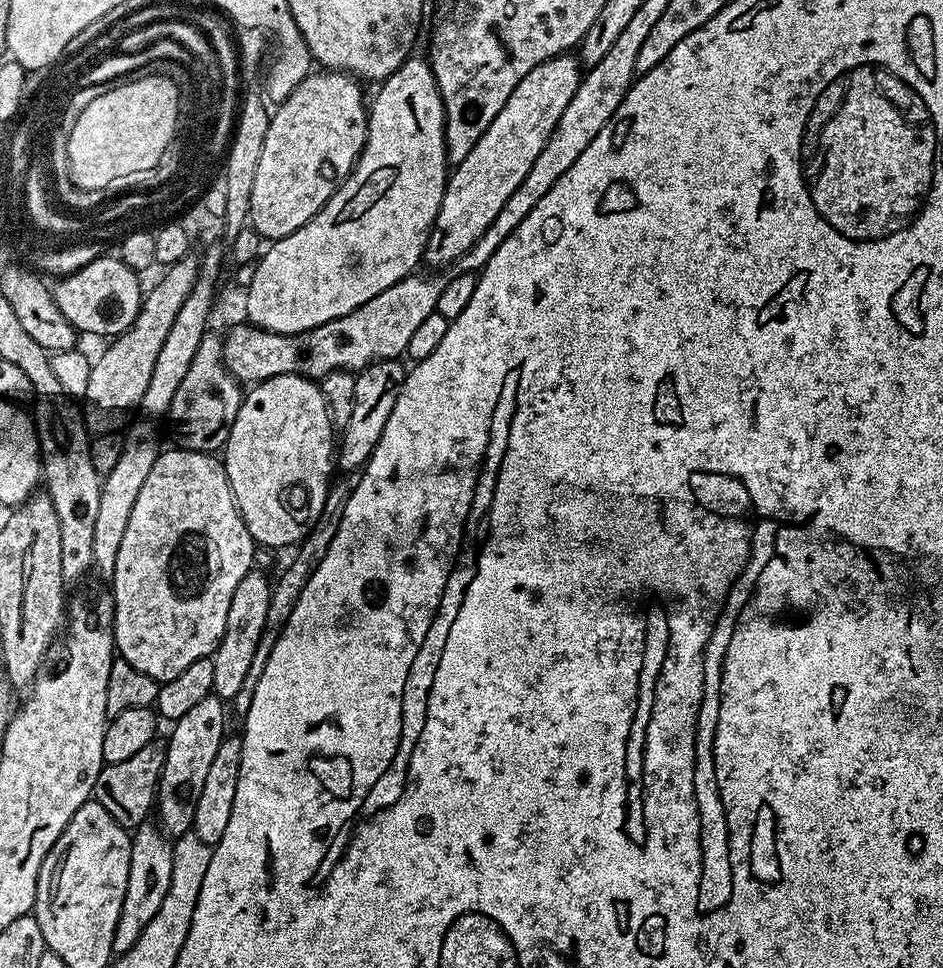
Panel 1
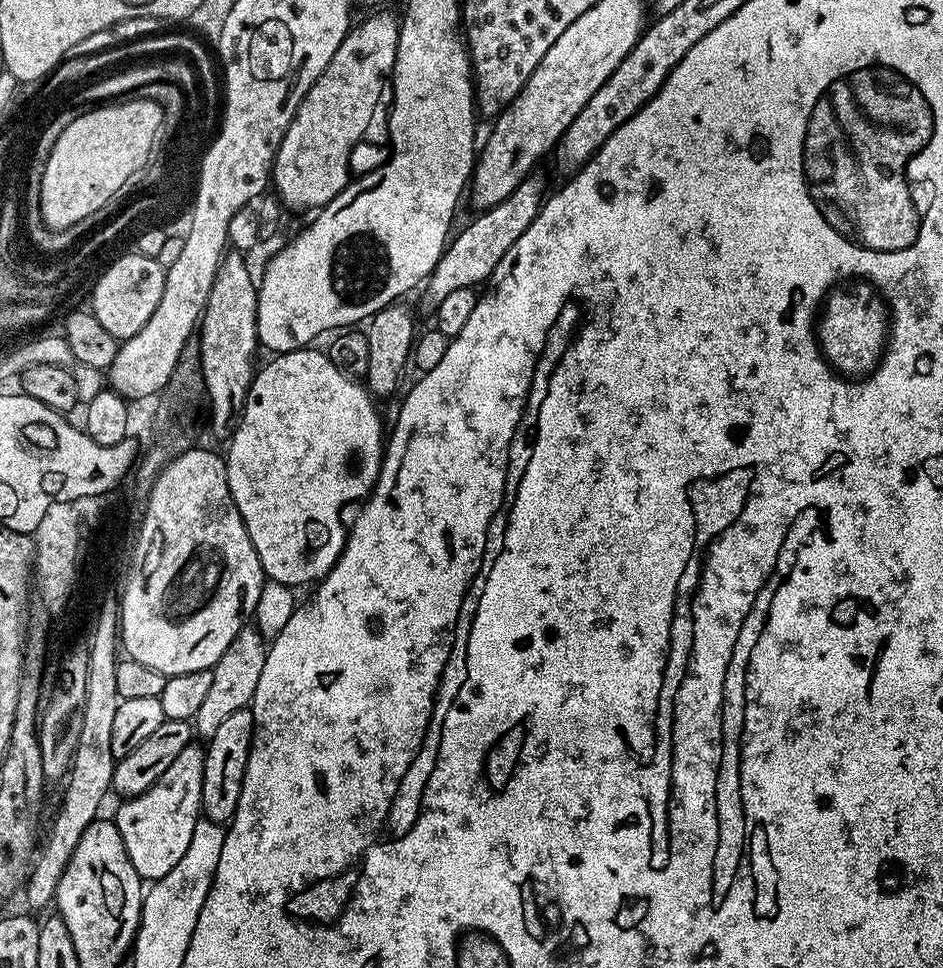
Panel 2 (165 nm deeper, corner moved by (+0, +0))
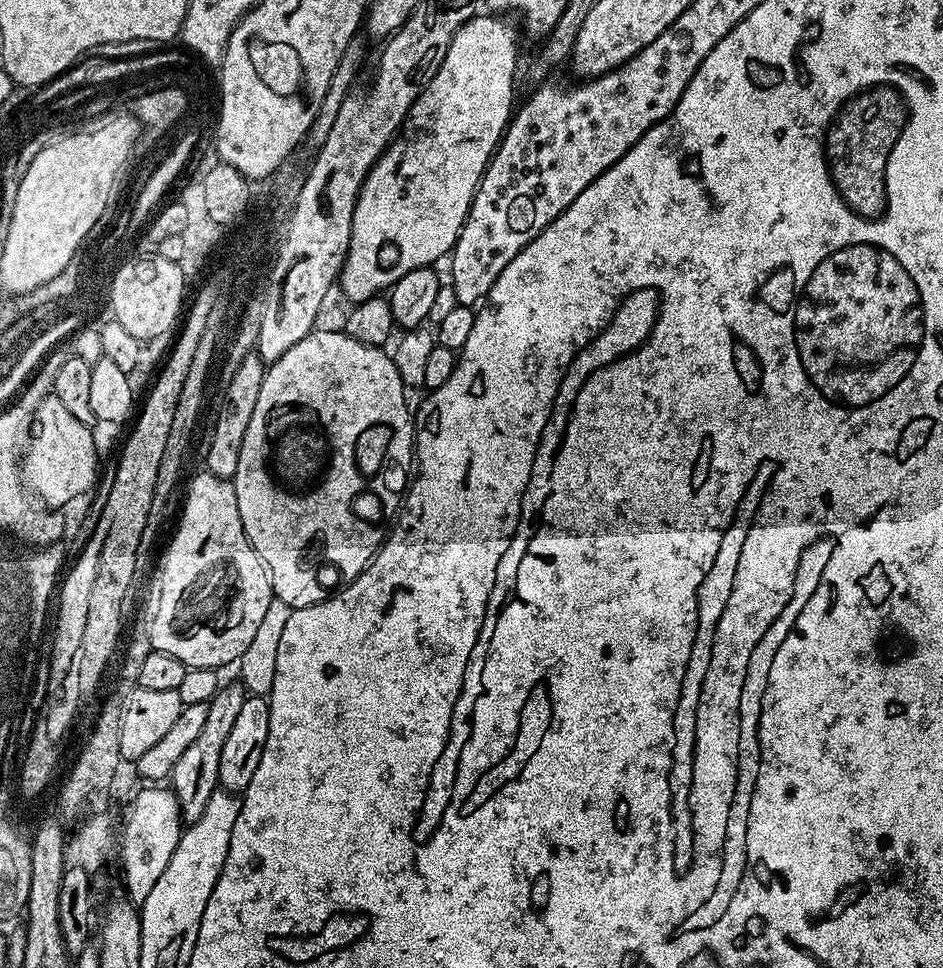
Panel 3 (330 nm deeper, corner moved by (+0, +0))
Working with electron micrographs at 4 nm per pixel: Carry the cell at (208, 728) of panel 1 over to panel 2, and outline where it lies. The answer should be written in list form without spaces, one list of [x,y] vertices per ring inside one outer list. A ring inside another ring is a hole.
[[[187,744],[148,792],[125,799],[114,815],[126,854],[141,881],[155,882],[166,878],[166,874],[178,866],[182,854],[186,854],[190,846],[190,838],[194,838],[194,826],[202,819],[200,799],[205,749],[201,745],[199,748],[198,744]]]

